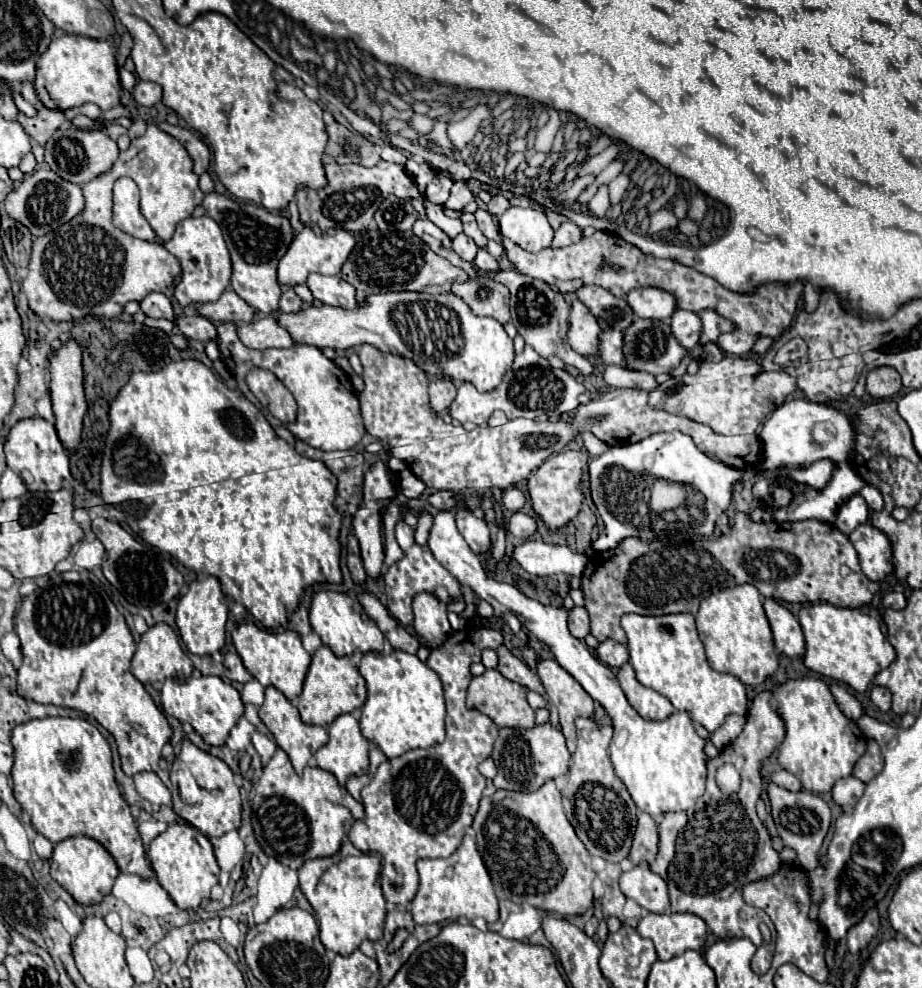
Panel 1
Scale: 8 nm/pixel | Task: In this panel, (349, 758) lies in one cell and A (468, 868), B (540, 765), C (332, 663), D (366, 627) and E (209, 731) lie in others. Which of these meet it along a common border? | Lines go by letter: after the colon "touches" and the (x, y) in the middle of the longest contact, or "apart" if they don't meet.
A: apart
B: apart
C: touches (336, 717)
D: apart
E: apart

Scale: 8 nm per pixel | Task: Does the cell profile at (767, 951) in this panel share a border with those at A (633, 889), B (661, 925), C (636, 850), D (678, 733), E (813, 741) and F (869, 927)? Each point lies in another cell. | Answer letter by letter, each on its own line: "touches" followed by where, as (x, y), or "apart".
A: touches (664, 883)
B: touches (694, 915)
C: touches (657, 842)
D: touches (681, 811)
E: touches (780, 719)
F: apart

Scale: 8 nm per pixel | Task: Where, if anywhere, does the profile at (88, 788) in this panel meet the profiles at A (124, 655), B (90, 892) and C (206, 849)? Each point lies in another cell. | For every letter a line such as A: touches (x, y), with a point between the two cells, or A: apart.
A: touches (95, 723)
B: touches (96, 841)
C: touches (149, 863)

